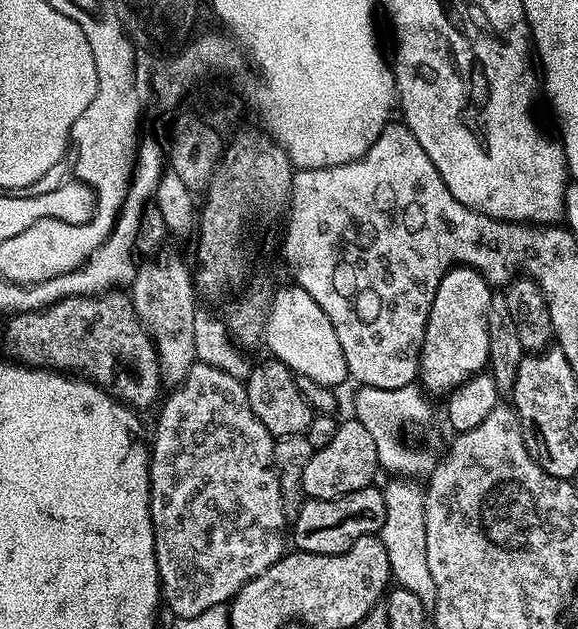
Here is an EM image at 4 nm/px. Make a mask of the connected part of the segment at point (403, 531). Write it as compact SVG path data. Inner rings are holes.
M394 477L390 484L382 487L384 497L384 525L380 538L384 553L388 553L388 565L393 582L399 587L409 589L424 605L427 613L436 609L436 581L428 569L428 537L424 529L424 505L426 496L421 486L417 487L410 477Z

